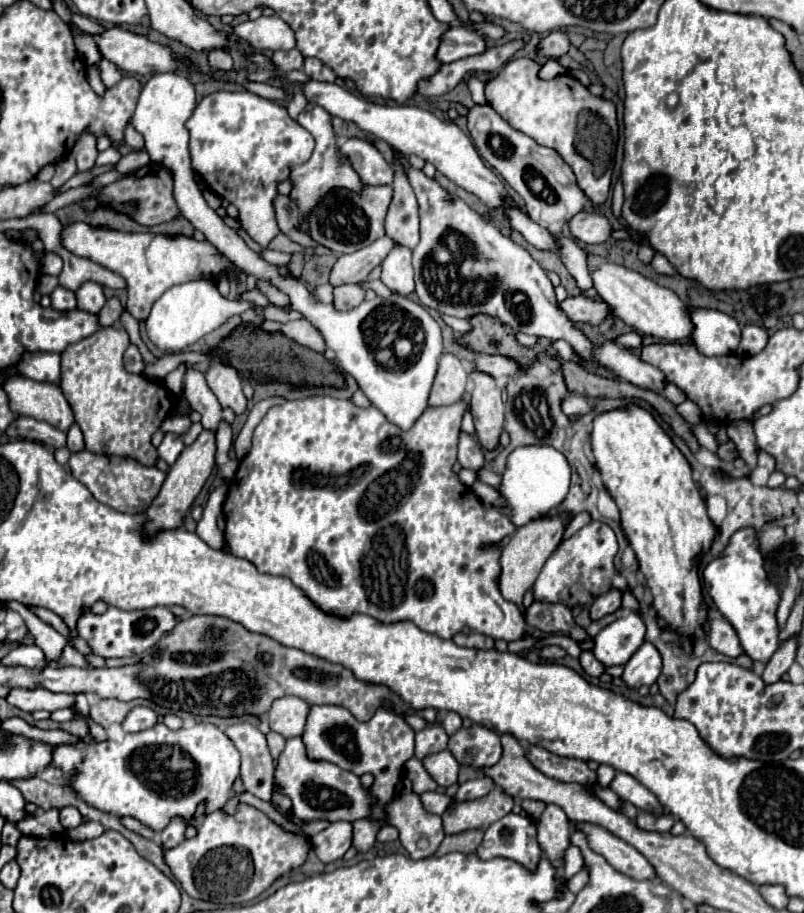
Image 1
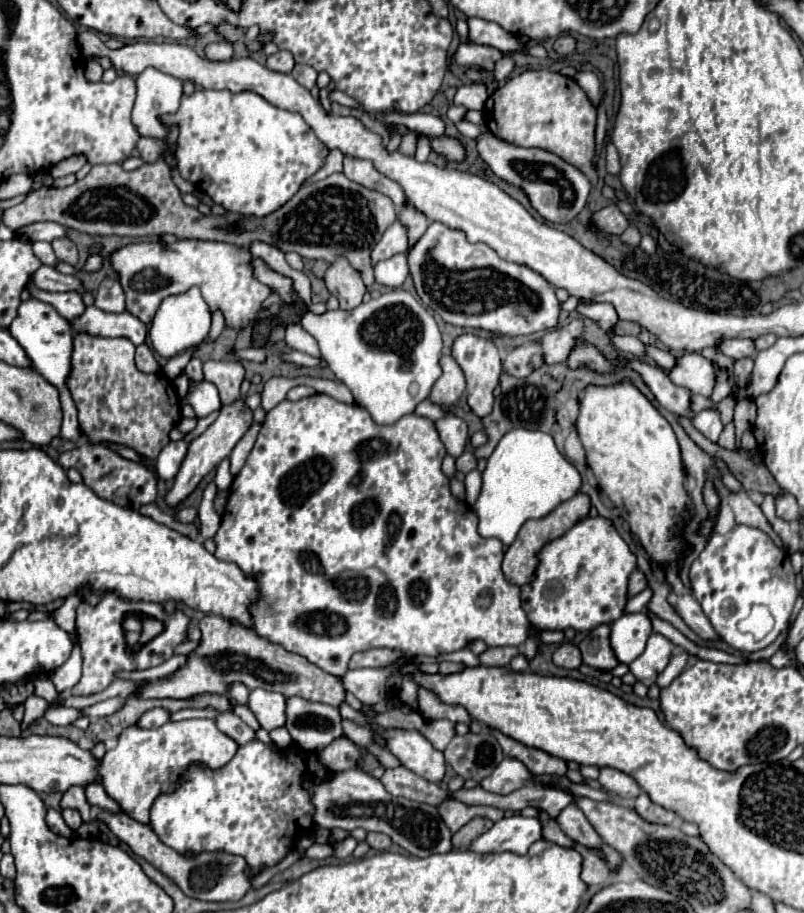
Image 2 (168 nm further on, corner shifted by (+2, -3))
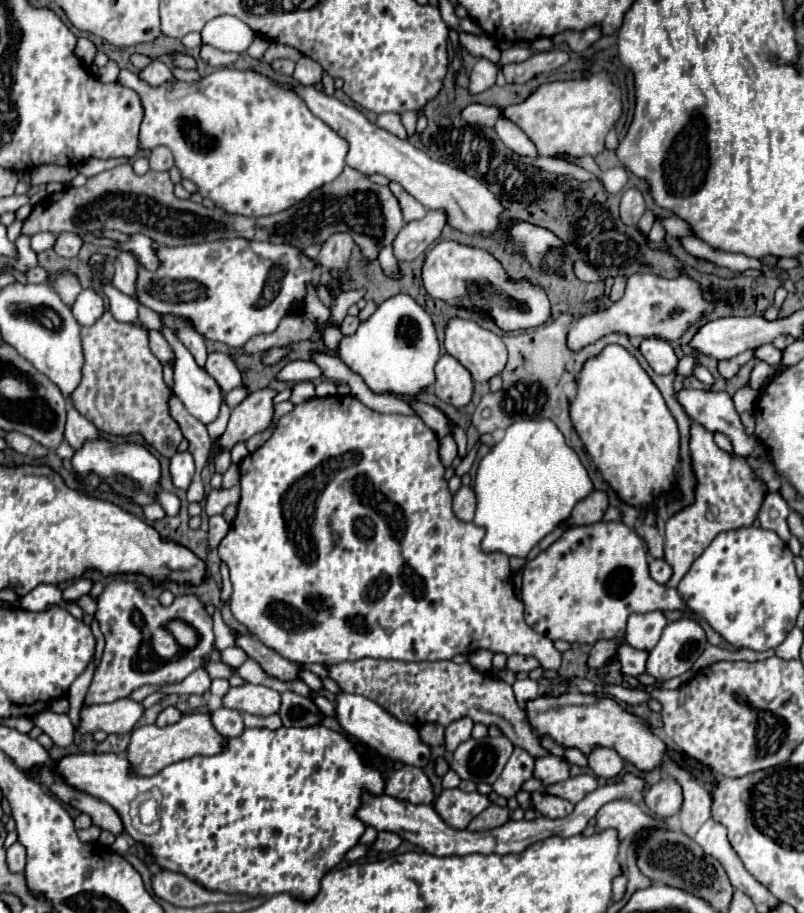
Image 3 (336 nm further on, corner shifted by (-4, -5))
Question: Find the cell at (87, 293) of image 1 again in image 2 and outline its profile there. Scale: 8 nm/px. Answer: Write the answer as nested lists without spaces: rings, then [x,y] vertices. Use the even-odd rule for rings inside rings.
[[[42,265],[34,273],[34,283],[38,289],[44,289],[44,291],[76,291],[80,293],[86,305],[94,305],[92,293],[82,285],[82,281],[76,275],[62,275],[50,265]]]

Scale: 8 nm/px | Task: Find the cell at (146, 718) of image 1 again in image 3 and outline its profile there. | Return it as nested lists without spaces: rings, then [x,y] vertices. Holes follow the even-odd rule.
[[[166,707],[166,709],[164,709],[160,715],[158,715],[156,725],[158,725],[158,727],[166,727],[166,725],[176,723],[180,717],[182,717],[182,713],[180,713],[176,707]]]

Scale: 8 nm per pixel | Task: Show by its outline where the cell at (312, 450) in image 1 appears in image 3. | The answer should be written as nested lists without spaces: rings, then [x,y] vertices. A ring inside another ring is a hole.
[[[346,395],[346,397],[324,397],[324,399],[320,399],[320,397],[314,397],[314,399],[310,399],[310,401],[306,401],[306,403],[302,403],[302,405],[298,405],[298,407],[294,407],[294,411],[290,411],[288,415],[284,415],[280,421],[278,421],[278,425],[276,425],[276,429],[274,429],[274,433],[272,433],[272,437],[262,445],[262,447],[258,447],[254,453],[248,453],[242,461],[240,461],[240,489],[242,489],[242,495],[240,495],[240,503],[238,503],[238,515],[236,515],[236,519],[234,519],[234,523],[230,525],[230,531],[228,531],[228,535],[220,541],[220,545],[218,545],[218,555],[220,555],[220,559],[226,563],[226,567],[228,567],[228,571],[230,571],[230,581],[232,581],[232,589],[234,589],[234,593],[232,593],[232,597],[230,597],[230,607],[232,607],[232,615],[252,633],[252,635],[256,635],[264,645],[268,645],[270,649],[276,649],[276,653],[280,653],[282,657],[286,657],[286,659],[290,659],[290,661],[298,661],[298,663],[340,663],[340,661],[358,661],[358,659],[362,659],[362,657],[380,657],[380,659],[394,659],[394,661],[414,661],[414,663],[420,663],[420,661],[442,661],[442,659],[452,659],[454,655],[458,655],[458,653],[464,653],[464,655],[468,655],[468,653],[472,653],[472,651],[476,651],[476,649],[490,649],[490,651],[494,651],[494,653],[506,653],[508,657],[510,655],[514,655],[514,653],[518,653],[518,655],[532,655],[532,657],[536,657],[540,663],[542,663],[542,667],[544,669],[558,669],[560,667],[560,653],[554,649],[554,645],[552,645],[552,641],[548,639],[548,637],[544,637],[544,635],[538,635],[536,631],[532,631],[532,629],[528,629],[528,625],[526,625],[526,621],[524,621],[524,605],[522,605],[522,601],[516,597],[516,593],[514,593],[514,587],[512,587],[512,571],[510,571],[510,567],[508,567],[508,557],[504,557],[502,553],[484,553],[482,549],[480,549],[480,539],[484,537],[484,529],[480,529],[480,527],[476,527],[476,525],[472,525],[472,523],[462,523],[460,519],[456,519],[456,515],[452,513],[452,493],[448,491],[448,483],[446,483],[446,479],[444,479],[444,465],[442,465],[442,461],[440,461],[440,457],[438,457],[438,437],[436,437],[436,433],[432,431],[432,429],[428,429],[426,425],[424,425],[424,421],[420,421],[420,417],[416,417],[416,415],[400,415],[400,413],[396,413],[396,415],[384,415],[384,413],[376,413],[376,411],[370,411],[366,405],[362,405],[356,397],[352,397],[352,395]],[[332,531],[336,531],[338,533],[338,537],[340,537],[340,541],[338,541],[338,545],[332,545]]]

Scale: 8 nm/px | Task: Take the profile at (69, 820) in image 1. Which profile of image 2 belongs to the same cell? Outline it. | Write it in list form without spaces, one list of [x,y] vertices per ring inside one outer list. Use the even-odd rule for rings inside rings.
[[[64,809],[64,811],[62,811],[62,817],[64,817],[66,825],[68,825],[72,831],[76,831],[76,829],[80,827],[80,823],[82,823],[82,817],[80,817],[80,813],[78,813],[76,809]]]

